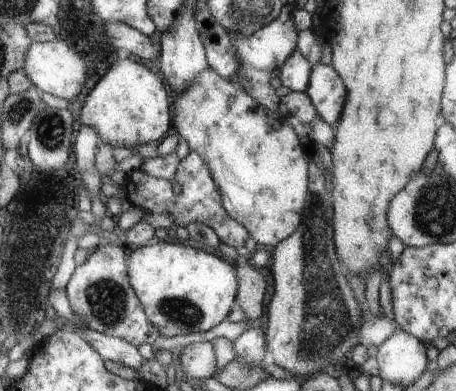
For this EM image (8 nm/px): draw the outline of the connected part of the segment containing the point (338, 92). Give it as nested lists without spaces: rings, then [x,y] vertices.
[[[332,64],[313,65],[309,87],[305,90],[322,120],[334,126],[341,119],[349,89]]]

